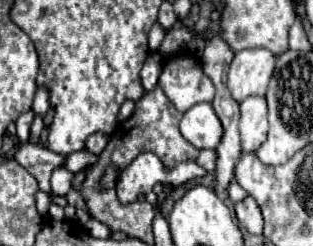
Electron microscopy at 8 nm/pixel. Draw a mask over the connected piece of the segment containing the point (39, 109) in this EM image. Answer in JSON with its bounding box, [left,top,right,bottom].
[33,91,49,115]

